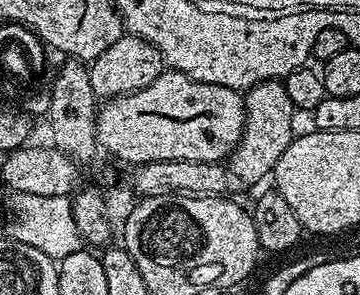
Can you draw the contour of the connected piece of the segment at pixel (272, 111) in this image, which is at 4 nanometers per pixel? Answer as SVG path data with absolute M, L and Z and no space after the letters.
M281 80L257 82L250 90L244 91L243 97L245 123L239 144L227 159L227 174L236 185L238 182L241 186L253 186L272 175L279 156L283 156L283 152L287 152L287 148L292 144L295 137L295 108L291 104L291 96L287 96L285 83Z

